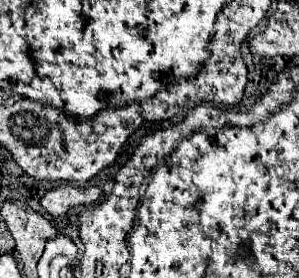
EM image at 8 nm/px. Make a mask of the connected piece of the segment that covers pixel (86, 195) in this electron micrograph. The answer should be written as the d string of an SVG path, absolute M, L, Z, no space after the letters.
M61 184L53 190L49 190L41 198L41 206L51 216L63 216L75 206L89 206L95 204L103 196L103 190L99 186L71 186Z

